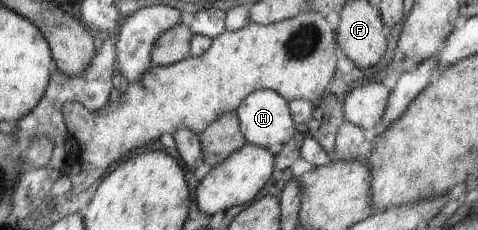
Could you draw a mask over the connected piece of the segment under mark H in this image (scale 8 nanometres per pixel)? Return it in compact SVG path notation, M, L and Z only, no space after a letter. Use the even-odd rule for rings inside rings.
M255 90L235 109L246 142L261 148L286 143L295 132L287 101L271 90Z

